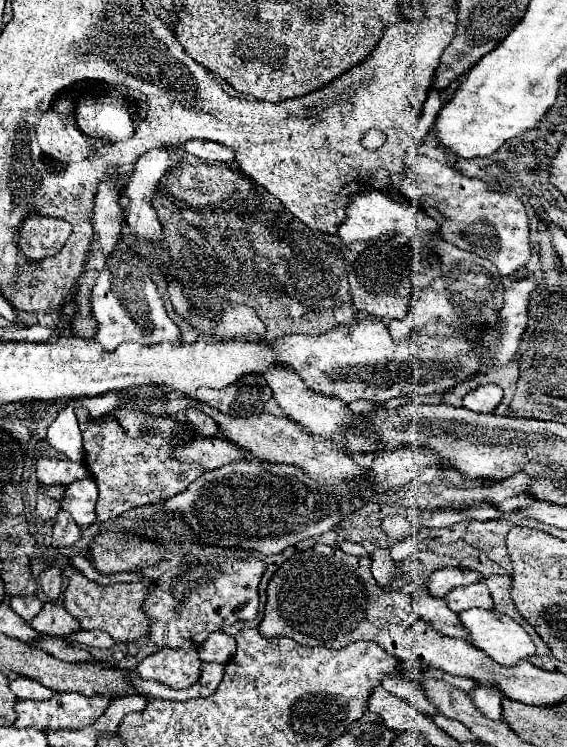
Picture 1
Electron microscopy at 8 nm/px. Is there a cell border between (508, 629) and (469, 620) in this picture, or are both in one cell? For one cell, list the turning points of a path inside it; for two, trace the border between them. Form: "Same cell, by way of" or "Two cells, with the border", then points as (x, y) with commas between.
Same cell, by way of (488, 625)

